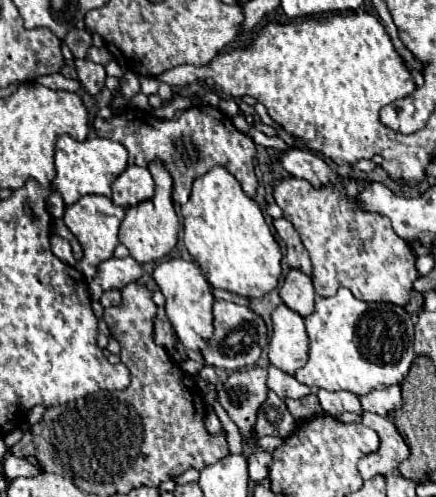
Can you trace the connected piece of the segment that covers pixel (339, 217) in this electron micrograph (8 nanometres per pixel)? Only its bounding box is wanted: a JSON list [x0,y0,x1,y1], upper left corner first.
[273,176,417,306]

